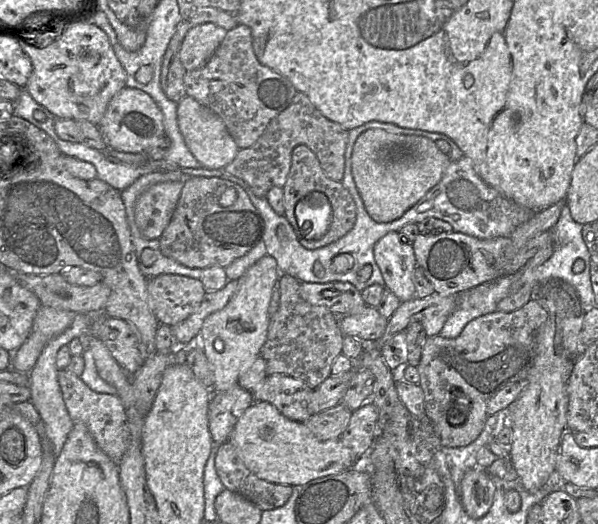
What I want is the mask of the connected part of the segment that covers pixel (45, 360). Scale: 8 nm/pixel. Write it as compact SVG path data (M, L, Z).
M77 313L72 324L59 335L52 338L42 350L36 364L29 372L29 388L31 390L31 402L38 411L41 419L42 430L41 439L46 438L51 449L57 457L61 452L69 432L73 427L73 421L70 418L68 410L63 400L61 388L58 382L58 368L56 367L56 355L59 349L64 345L79 338L82 334L90 333L90 316L87 313Z

